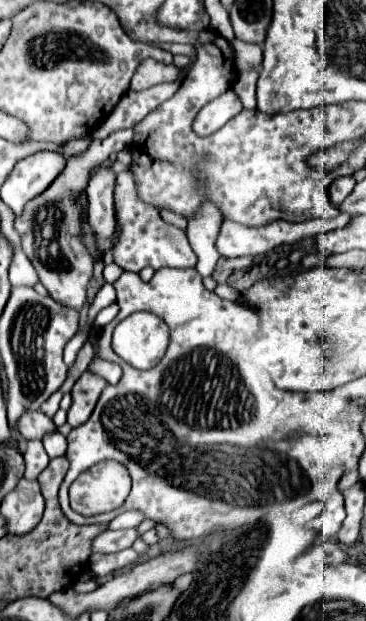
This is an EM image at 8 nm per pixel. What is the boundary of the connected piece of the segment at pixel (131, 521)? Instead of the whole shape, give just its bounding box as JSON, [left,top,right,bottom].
[107,510,143,530]

